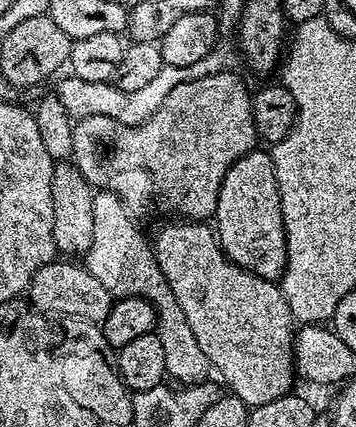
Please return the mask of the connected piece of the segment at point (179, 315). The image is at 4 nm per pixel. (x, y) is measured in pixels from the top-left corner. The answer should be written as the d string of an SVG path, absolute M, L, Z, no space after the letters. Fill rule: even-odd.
M106 190L93 195L93 239L84 255L84 265L92 276L99 281L116 298L145 298L156 310L156 333L162 341L165 353L166 376L174 378L179 385L200 385L210 374L211 366L205 353L198 347L198 340L190 329L190 324L183 315L182 308L174 299L166 278L158 267L155 251L151 243L135 226L129 207L115 193Z

